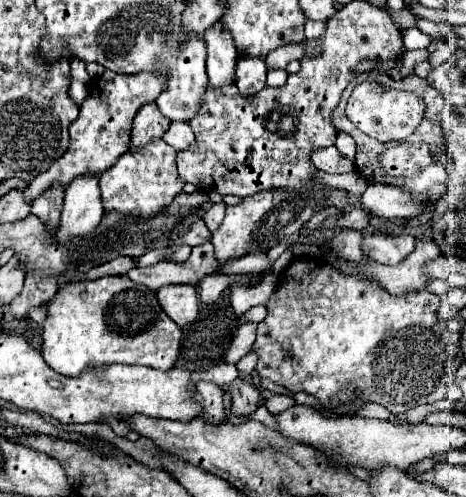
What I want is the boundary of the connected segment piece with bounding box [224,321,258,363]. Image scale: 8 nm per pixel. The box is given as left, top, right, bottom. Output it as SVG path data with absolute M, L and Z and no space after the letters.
M246 321L246 323L240 323L234 339L232 339L232 347L228 349L226 353L226 363L236 363L240 361L248 351L252 351L250 347L254 345L254 339L256 339L256 325L258 323L252 323L252 321Z

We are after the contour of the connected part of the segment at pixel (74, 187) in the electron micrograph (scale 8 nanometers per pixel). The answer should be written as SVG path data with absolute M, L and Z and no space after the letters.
M98 177L74 179L66 187L62 217L56 231L58 243L68 243L70 239L84 239L92 235L102 217L104 209L98 191Z

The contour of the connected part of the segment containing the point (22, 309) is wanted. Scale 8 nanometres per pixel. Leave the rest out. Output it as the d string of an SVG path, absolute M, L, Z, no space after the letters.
M28 273L22 293L10 303L10 313L16 319L26 319L30 309L46 305L56 295L56 291L58 291L58 285L54 275L46 277L46 275Z

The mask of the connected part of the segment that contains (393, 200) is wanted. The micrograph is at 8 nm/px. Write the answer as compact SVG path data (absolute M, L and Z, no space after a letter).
M370 183L360 197L362 209L382 217L382 219L398 219L398 217L416 217L424 205L414 203L412 197L400 187L392 185L374 185Z

